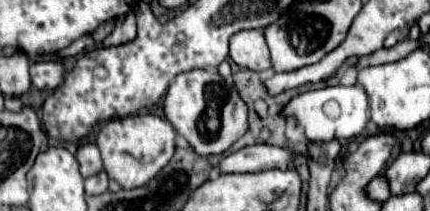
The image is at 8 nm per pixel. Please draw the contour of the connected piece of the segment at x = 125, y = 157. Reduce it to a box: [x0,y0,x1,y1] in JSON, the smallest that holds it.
[97,115,175,189]

